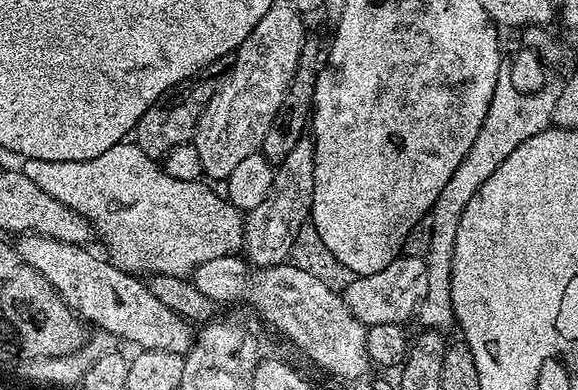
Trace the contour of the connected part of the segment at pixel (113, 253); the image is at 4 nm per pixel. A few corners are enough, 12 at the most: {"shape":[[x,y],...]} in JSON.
{"shape":[[136,142],[20,164],[133,276],[189,277],[246,216]]}

